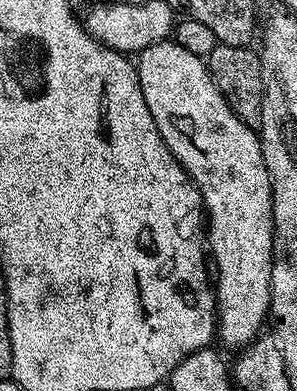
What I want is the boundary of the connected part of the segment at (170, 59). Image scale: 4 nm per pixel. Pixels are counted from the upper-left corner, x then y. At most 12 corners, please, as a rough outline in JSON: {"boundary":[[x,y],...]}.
{"boundary":[[173,41],[140,89],[202,194],[217,338],[270,315],[272,189],[259,132]]}

